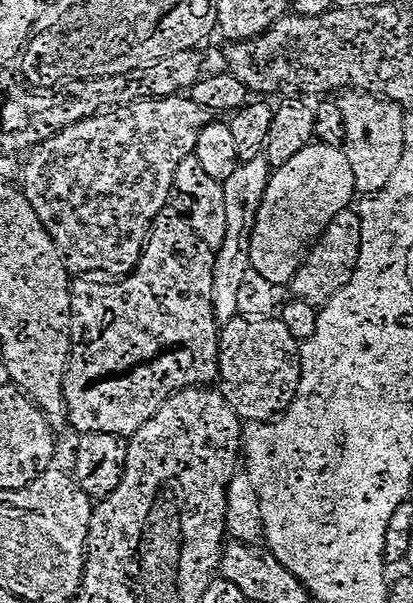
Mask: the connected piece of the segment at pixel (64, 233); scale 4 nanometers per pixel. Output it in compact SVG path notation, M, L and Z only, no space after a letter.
M167 96L161 99L139 100L122 108L102 110L92 114L85 120L70 123L62 132L54 131L49 140L37 145L32 161L27 162L27 172L23 176L23 193L31 206L31 210L35 210L39 222L43 222L47 234L61 251L62 257L67 258L70 265L78 264L81 268L102 268L103 271L110 272L113 278L128 276L136 268L142 254L145 252L145 245L149 239L150 232L153 230L153 223L155 223L158 216L166 211L165 203L168 200L170 203L171 197L174 195L173 179L179 162L196 149L197 135L203 131L206 124L210 123L210 120L210 113L188 98Z

